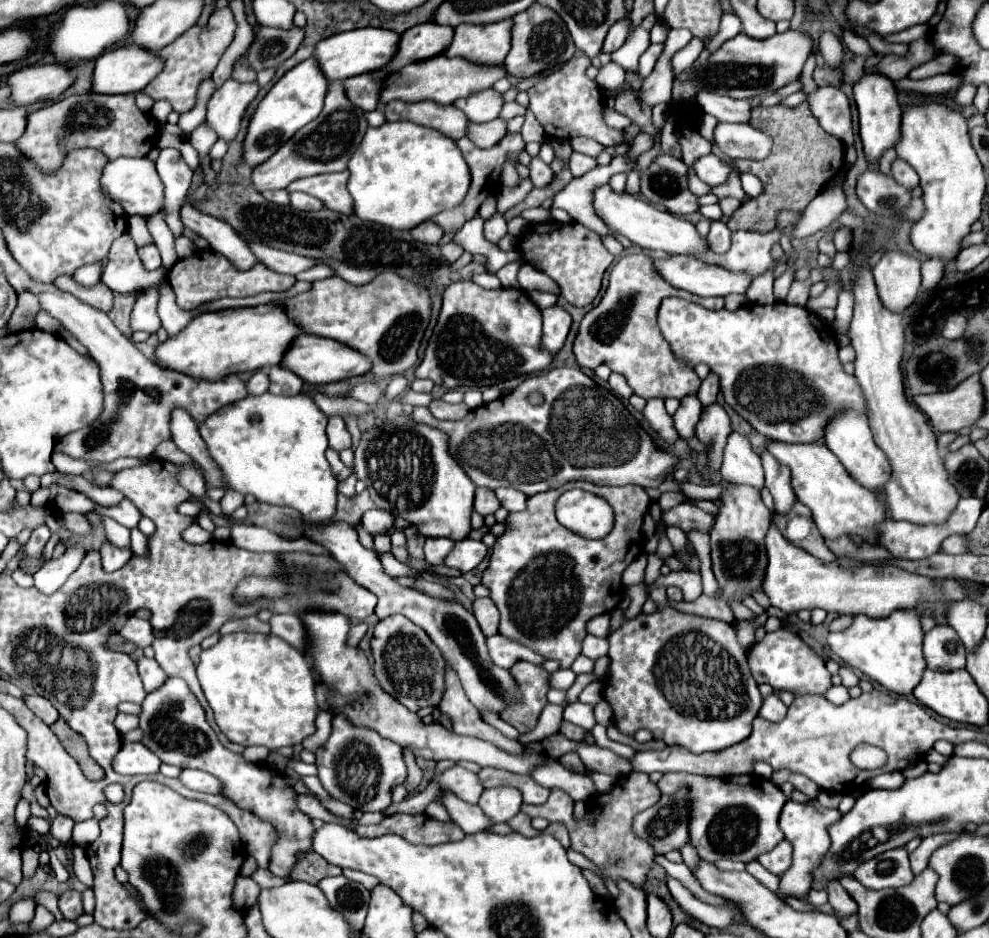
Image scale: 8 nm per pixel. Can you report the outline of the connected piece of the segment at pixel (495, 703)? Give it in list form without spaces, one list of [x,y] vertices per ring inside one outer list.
[[[332,522],[328,524],[328,528],[320,528],[320,532],[308,532],[308,528],[302,528],[302,534],[308,536],[310,540],[322,544],[324,548],[330,550],[330,554],[344,564],[346,572],[364,588],[368,588],[372,594],[376,594],[378,604],[374,614],[378,616],[378,620],[384,620],[392,614],[404,614],[406,618],[410,618],[414,624],[418,624],[430,638],[432,642],[442,650],[442,656],[452,664],[452,668],[456,670],[458,678],[462,680],[464,692],[470,698],[470,702],[482,710],[494,710],[500,712],[508,700],[518,698],[516,692],[516,684],[510,676],[508,670],[496,668],[488,656],[488,648],[486,648],[486,638],[474,618],[472,612],[468,612],[460,602],[456,604],[448,604],[446,600],[430,600],[430,596],[424,596],[422,592],[416,592],[412,588],[400,586],[396,584],[388,574],[384,574],[384,570],[380,568],[380,560],[376,552],[366,550],[360,542],[358,542],[358,534],[356,528],[346,524],[346,522]]]

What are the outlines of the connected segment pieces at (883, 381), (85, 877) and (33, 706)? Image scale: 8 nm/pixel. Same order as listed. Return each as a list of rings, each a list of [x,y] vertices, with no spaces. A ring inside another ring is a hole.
[[[864,264],[854,280],[854,318],[850,322],[848,338],[856,350],[856,380],[868,402],[868,422],[874,442],[886,452],[892,464],[892,478],[884,486],[884,502],[892,520],[906,520],[910,524],[942,526],[958,504],[956,488],[948,482],[948,472],[936,446],[936,436],[926,416],[906,400],[900,360],[904,354],[902,314],[888,310],[876,292],[872,268]]]
[[[74,845],[72,849],[74,862],[73,862],[73,872],[76,877],[84,883],[88,888],[93,885],[93,873],[90,867],[89,860],[86,856],[85,850]]]
[[[28,694],[28,696],[24,696],[24,702],[26,702],[28,708],[30,708],[38,718],[42,718],[48,726],[54,724],[54,722],[60,718],[58,710],[56,710],[46,698],[42,698],[42,696],[38,696],[38,694]]]

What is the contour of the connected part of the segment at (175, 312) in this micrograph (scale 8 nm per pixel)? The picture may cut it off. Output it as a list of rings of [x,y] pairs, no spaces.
[[[162,286],[162,306],[158,302],[158,316],[162,320],[162,326],[166,328],[168,336],[172,334],[178,334],[190,320],[192,320],[192,312],[186,312],[186,310],[180,310],[174,302],[174,296],[172,296],[172,288],[168,286]]]

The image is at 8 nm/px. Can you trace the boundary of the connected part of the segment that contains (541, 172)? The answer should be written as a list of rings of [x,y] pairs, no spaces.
[[[536,156],[530,162],[530,180],[534,182],[534,188],[544,188],[554,180],[554,172]]]

